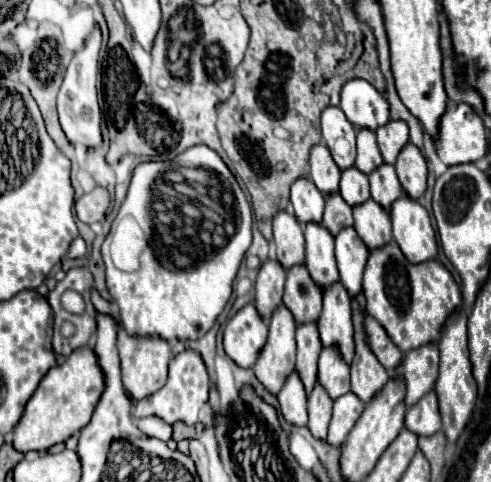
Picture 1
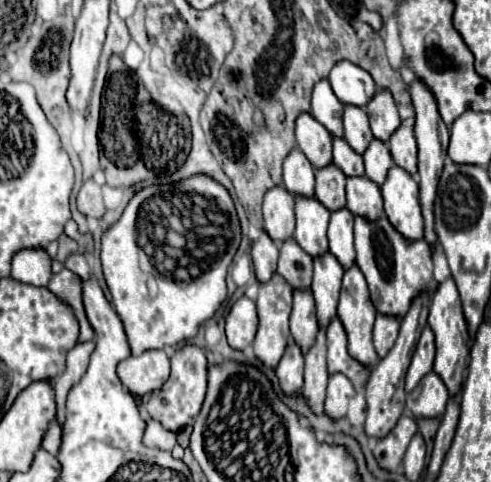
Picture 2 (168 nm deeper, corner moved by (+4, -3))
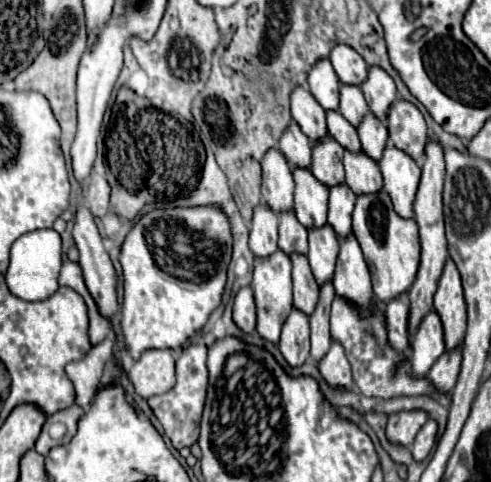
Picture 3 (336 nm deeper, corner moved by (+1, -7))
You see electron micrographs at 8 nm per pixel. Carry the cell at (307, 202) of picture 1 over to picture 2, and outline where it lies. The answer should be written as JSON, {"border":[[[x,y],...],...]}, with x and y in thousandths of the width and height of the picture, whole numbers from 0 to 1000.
{"border":[[[601,305],[576,334],[576,384],[593,400],[637,409],[642,355],[633,338],[625,338],[625,326],[617,322],[617,313],[609,313],[609,305]]]}

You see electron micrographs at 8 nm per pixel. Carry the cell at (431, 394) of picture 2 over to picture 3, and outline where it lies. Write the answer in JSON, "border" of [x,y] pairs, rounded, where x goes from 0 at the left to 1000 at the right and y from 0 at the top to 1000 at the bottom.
{"border":[[[941,720],[904,732],[884,761],[872,770],[868,786],[880,795],[880,803],[888,807],[892,820],[908,820],[925,807],[929,799],[929,782],[937,770],[937,749],[941,749]]]}

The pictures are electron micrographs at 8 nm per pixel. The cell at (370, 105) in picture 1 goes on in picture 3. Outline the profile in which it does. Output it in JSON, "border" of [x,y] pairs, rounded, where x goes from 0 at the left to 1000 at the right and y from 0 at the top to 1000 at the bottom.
{"border":[[[684,93],[672,110],[672,131],[701,176],[733,180],[749,164],[745,127],[709,93]]]}

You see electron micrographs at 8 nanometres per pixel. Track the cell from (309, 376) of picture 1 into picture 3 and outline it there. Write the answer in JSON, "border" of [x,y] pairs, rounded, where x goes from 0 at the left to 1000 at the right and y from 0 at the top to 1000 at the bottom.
{"border":[[[595,529],[595,579],[599,579],[599,637],[631,658],[648,633],[652,595],[631,562],[623,533]]]}

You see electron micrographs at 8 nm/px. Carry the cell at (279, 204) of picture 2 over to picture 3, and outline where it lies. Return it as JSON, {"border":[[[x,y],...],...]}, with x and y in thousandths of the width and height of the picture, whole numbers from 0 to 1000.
{"border":[[[550,309],[534,330],[534,421],[558,442],[599,434],[599,367],[578,322]]]}

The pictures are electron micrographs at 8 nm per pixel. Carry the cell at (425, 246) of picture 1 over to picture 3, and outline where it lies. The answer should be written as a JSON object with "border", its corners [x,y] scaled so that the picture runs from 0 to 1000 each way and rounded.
{"border":[[[790,301],[778,330],[774,355],[782,367],[782,396],[802,421],[802,438],[823,450],[843,450],[843,409],[855,380],[855,346],[823,313]]]}

